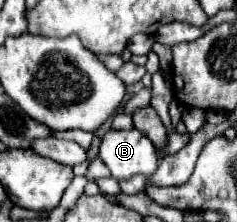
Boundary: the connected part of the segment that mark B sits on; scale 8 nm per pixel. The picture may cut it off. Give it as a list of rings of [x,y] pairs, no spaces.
[[[110,129],[104,133],[100,139],[100,159],[114,179],[128,179],[136,173],[150,177],[158,167],[154,145],[150,145],[150,139],[138,133],[138,129]]]

